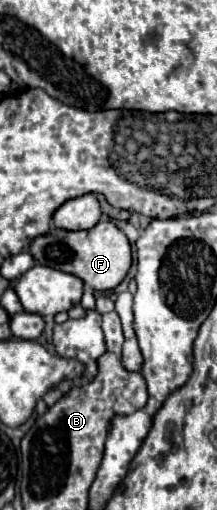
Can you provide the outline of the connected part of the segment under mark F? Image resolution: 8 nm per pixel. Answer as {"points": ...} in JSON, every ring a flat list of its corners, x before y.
{"points":[[97,222,89,230,61,230,51,228,47,234,41,234,31,240,29,254,35,264,51,266,61,272,69,272,81,278,93,290,111,290,115,288,131,268,131,246,127,236,111,222]]}

